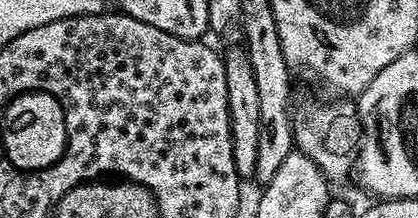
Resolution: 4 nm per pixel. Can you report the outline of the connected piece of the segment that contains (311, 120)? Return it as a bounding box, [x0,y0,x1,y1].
[293,100,363,184]

